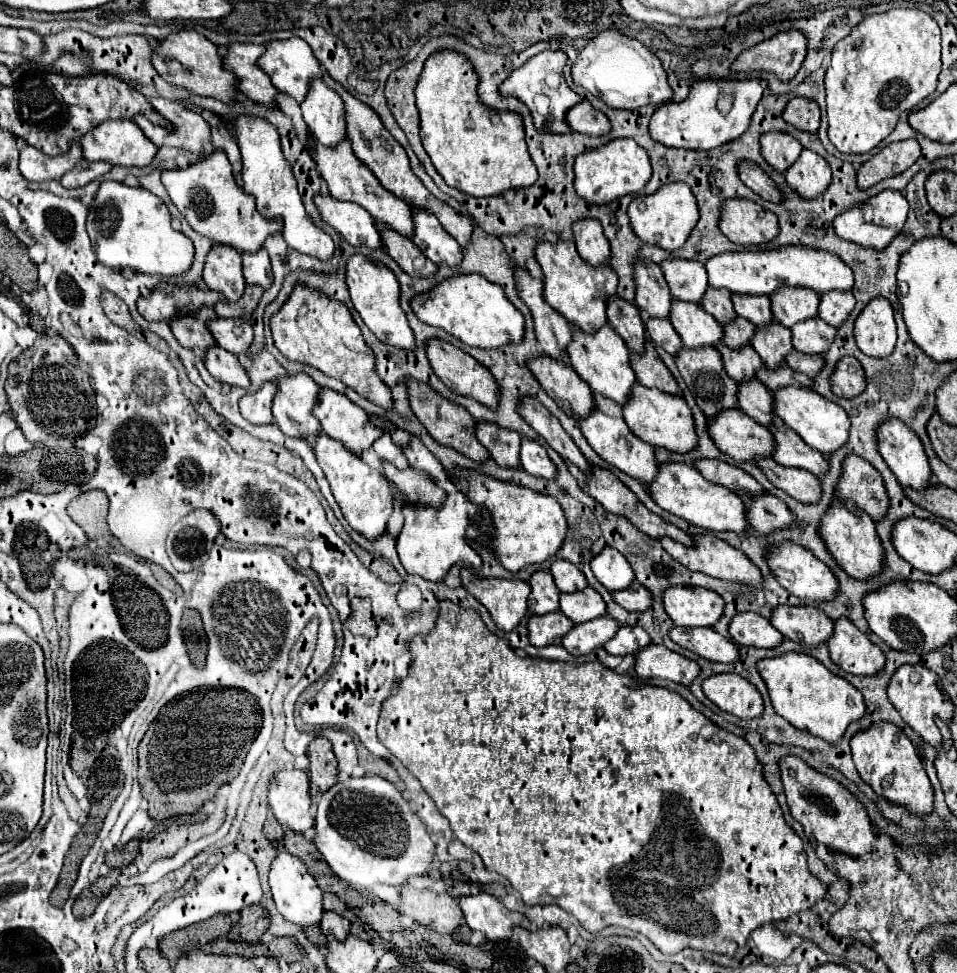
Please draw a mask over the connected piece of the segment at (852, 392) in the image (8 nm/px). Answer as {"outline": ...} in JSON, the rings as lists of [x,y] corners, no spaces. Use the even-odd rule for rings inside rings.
{"outline":[[[844,356],[842,360],[838,360],[832,376],[830,376],[830,384],[832,384],[832,392],[838,398],[854,398],[858,394],[864,392],[864,370],[860,366],[860,362],[852,356]],[[842,366],[842,372],[840,372]]]}

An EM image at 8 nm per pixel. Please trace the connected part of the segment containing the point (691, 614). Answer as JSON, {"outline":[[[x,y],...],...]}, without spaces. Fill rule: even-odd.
{"outline":[[[670,586],[662,592],[666,614],[676,626],[712,626],[724,610],[724,600],[706,588]]]}

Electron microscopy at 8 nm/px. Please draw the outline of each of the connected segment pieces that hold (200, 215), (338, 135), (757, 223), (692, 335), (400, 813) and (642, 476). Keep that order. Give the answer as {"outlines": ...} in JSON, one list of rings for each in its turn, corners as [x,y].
{"outlines":[[[[214,150],[202,160],[190,164],[186,170],[162,170],[160,180],[188,224],[216,244],[230,244],[238,252],[256,252],[268,236],[282,230],[282,220],[264,218],[256,210],[254,196],[246,194],[236,184],[230,160],[222,150]]],[[[320,78],[310,80],[302,114],[310,134],[324,146],[334,146],[346,138],[346,110],[342,98]]],[[[728,198],[722,202],[718,228],[734,244],[764,244],[778,234],[778,218],[752,200]]],[[[672,298],[670,322],[688,348],[698,348],[702,344],[714,346],[722,340],[722,326],[700,304],[686,304],[684,300]]],[[[380,776],[348,778],[322,794],[316,812],[316,848],[334,874],[356,888],[376,884],[404,886],[410,876],[426,874],[436,844],[402,792]]],[[[592,408],[592,412],[590,412],[586,418],[578,420],[578,426],[580,426],[584,438],[588,440],[588,444],[594,448],[594,452],[596,452],[598,456],[602,456],[602,458],[604,458],[608,464],[612,464],[614,468],[618,468],[618,470],[630,474],[632,478],[636,478],[636,480],[642,482],[644,486],[648,484],[650,478],[654,478],[654,476],[658,474],[658,472],[656,472],[658,462],[656,462],[656,458],[654,458],[652,446],[646,444],[646,442],[642,442],[642,440],[638,440],[638,438],[630,432],[630,428],[626,426],[626,422],[624,422],[622,418],[612,418],[612,416],[602,414],[600,408]]]]}

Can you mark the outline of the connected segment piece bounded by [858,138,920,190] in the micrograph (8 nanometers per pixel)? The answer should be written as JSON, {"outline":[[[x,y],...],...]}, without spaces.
{"outline":[[[900,140],[882,148],[874,158],[862,164],[858,170],[858,186],[870,188],[876,182],[898,176],[908,170],[920,158],[920,144],[916,140]]]}

